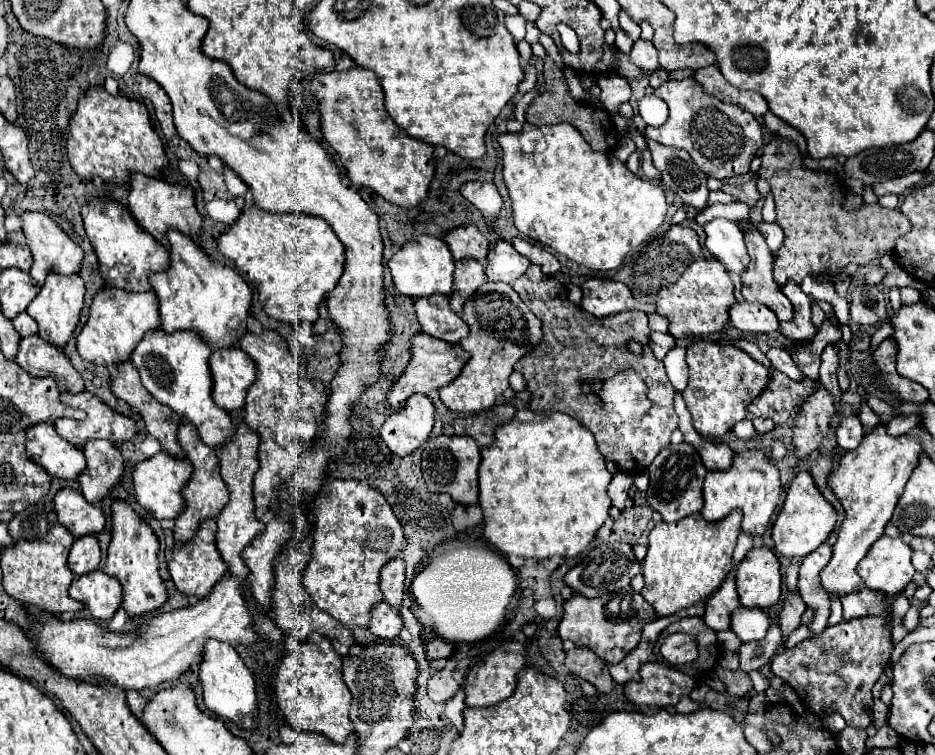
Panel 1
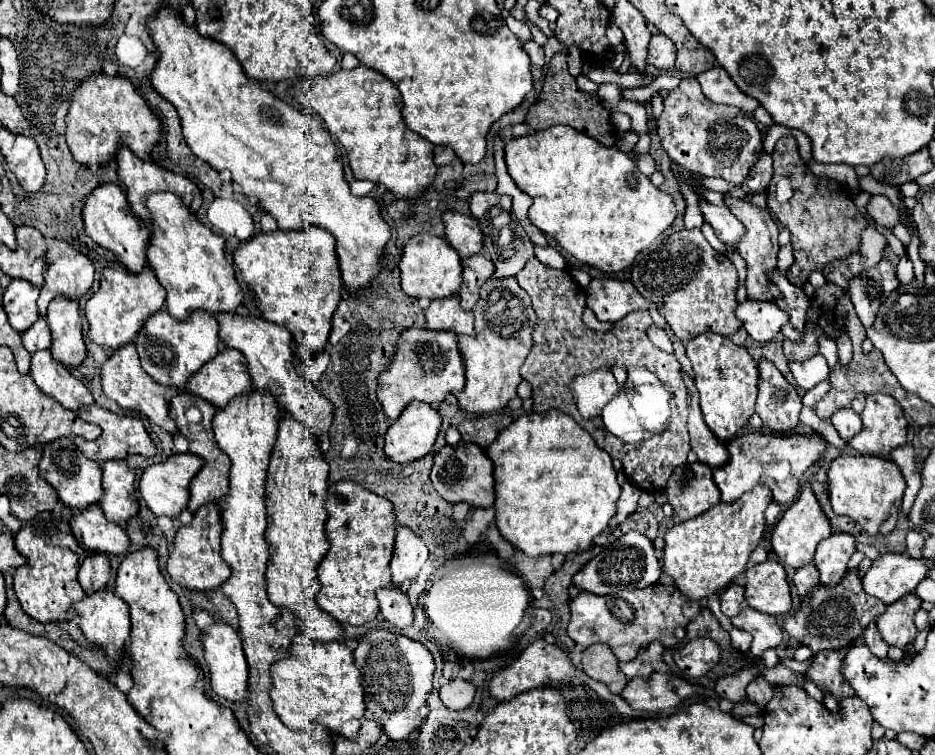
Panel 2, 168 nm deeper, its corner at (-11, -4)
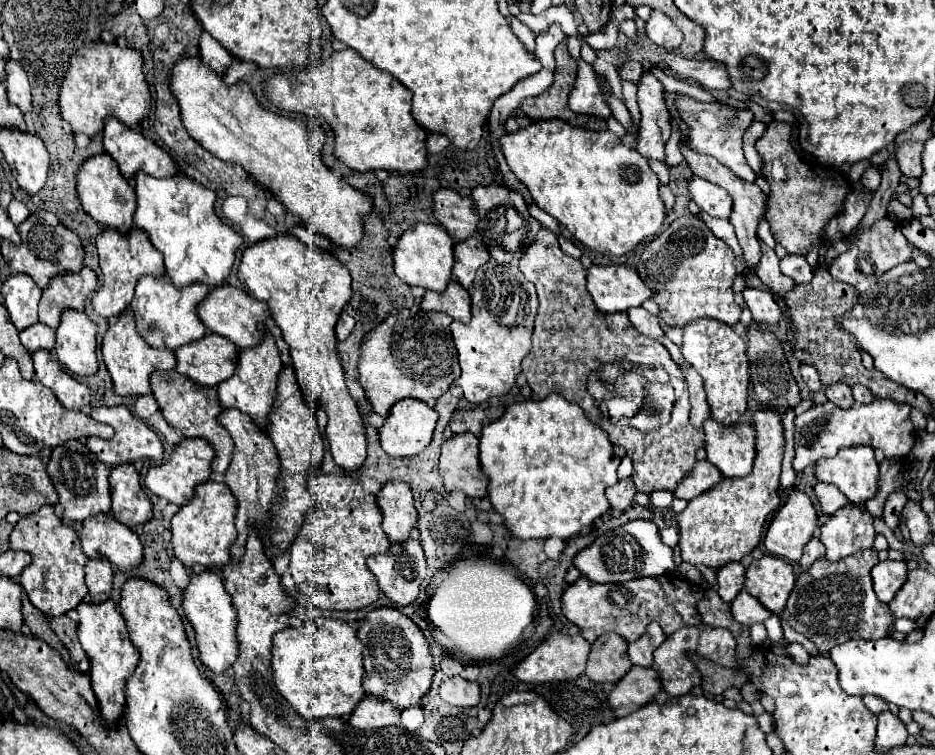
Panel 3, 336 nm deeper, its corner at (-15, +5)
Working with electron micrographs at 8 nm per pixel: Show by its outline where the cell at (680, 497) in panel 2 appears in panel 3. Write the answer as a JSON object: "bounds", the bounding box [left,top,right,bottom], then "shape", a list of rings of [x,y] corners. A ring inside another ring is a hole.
{"bounds":[673,459,723,501],"shape":[[[707,459],[697,461],[693,465],[693,469],[687,471],[687,475],[681,479],[681,483],[677,485],[677,489],[673,493],[675,493],[675,497],[691,501],[693,497],[697,497],[697,495],[705,493],[707,489],[711,489],[713,485],[717,485],[721,479],[723,479],[723,475],[713,463],[709,463]]]}

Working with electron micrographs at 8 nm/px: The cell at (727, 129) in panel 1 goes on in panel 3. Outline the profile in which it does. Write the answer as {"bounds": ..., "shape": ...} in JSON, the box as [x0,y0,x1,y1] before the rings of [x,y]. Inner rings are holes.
{"bounds":[677,95,757,181],"shape":[[[687,95],[677,97],[677,109],[679,109],[681,119],[689,127],[687,129],[687,145],[691,149],[695,149],[699,153],[705,153],[705,155],[713,155],[719,163],[729,167],[737,177],[741,177],[745,181],[755,181],[757,179],[757,175],[747,165],[747,161],[743,157],[743,149],[741,149],[741,137],[753,121],[753,113],[749,109],[735,111],[735,109],[725,107],[721,103],[701,103],[701,101],[691,99]]]}

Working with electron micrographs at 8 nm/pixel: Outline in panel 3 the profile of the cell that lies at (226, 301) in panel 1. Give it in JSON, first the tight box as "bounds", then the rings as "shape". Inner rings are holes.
{"bounds":[133,173,241,287],"shape":[[[135,173],[137,209],[133,215],[135,227],[147,231],[151,243],[165,257],[165,271],[175,287],[189,283],[205,283],[209,287],[223,285],[229,277],[235,253],[241,247],[241,235],[215,213],[217,193],[199,181],[179,173],[171,177],[151,177]]]}

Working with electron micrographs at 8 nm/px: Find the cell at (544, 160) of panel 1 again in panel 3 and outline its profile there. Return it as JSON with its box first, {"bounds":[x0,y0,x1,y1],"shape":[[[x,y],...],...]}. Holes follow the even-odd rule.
{"bounds":[499,119,663,257],"shape":[[[549,119],[503,135],[499,145],[509,169],[527,185],[533,201],[589,249],[619,257],[663,225],[657,175],[643,155],[625,147],[611,131],[587,131]]]}

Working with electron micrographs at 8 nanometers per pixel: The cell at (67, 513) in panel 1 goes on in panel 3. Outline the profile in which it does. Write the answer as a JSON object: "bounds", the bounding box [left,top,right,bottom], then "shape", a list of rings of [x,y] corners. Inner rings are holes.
{"bounds":[79,515,143,573],"shape":[[[97,515],[87,519],[87,523],[83,521],[79,539],[89,559],[107,559],[123,573],[143,563],[139,537],[111,515]]]}

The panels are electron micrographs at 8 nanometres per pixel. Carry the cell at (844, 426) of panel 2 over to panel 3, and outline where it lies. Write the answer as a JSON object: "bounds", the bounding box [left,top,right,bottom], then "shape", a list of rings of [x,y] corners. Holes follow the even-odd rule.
{"bounds":[825,383,853,409],"shape":[[[835,383],[835,385],[829,385],[825,387],[825,395],[831,403],[847,409],[853,405],[853,395],[851,395],[851,387],[845,385],[845,383]]]}

